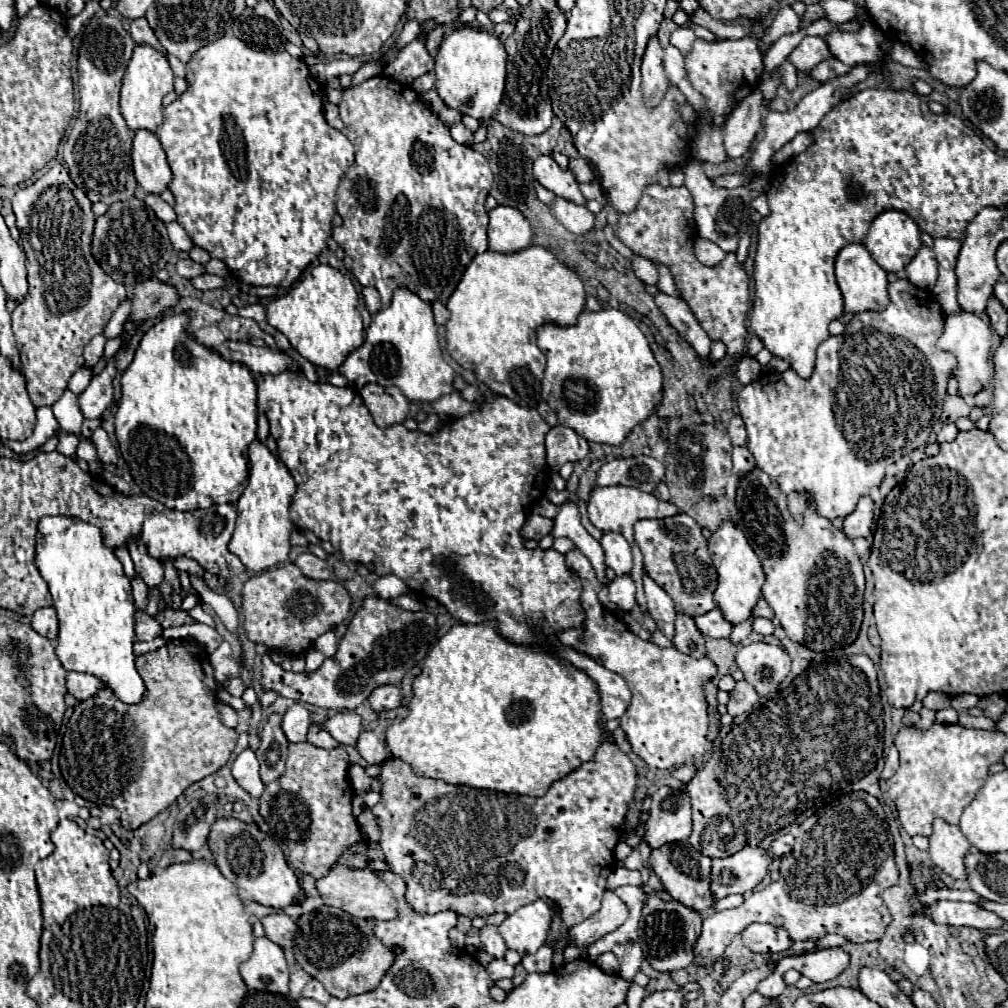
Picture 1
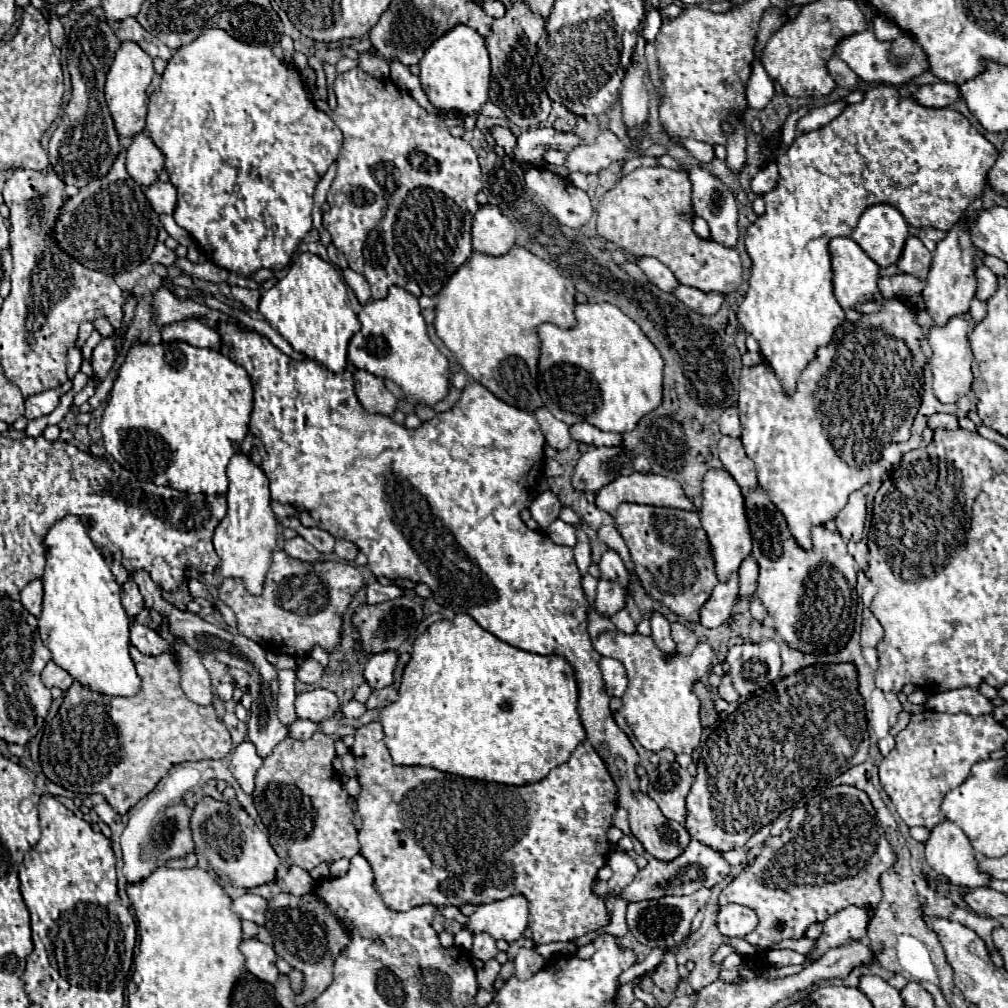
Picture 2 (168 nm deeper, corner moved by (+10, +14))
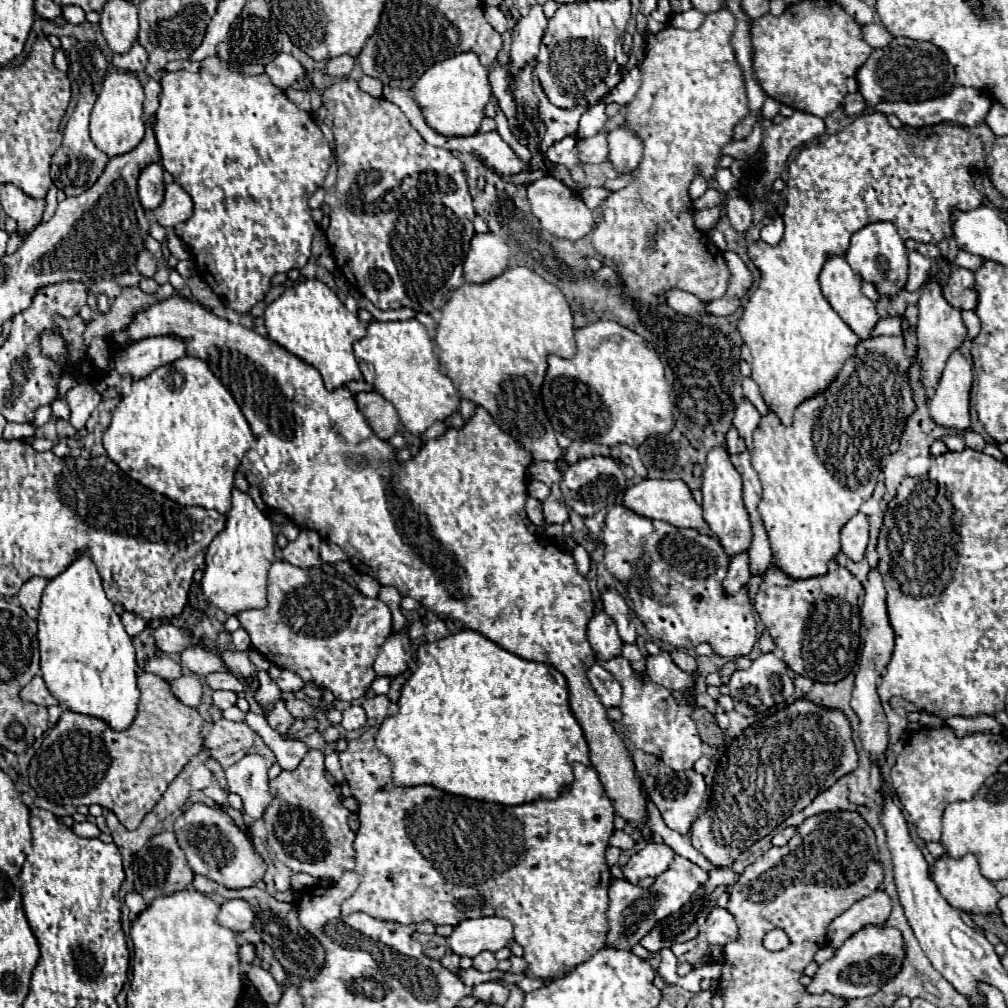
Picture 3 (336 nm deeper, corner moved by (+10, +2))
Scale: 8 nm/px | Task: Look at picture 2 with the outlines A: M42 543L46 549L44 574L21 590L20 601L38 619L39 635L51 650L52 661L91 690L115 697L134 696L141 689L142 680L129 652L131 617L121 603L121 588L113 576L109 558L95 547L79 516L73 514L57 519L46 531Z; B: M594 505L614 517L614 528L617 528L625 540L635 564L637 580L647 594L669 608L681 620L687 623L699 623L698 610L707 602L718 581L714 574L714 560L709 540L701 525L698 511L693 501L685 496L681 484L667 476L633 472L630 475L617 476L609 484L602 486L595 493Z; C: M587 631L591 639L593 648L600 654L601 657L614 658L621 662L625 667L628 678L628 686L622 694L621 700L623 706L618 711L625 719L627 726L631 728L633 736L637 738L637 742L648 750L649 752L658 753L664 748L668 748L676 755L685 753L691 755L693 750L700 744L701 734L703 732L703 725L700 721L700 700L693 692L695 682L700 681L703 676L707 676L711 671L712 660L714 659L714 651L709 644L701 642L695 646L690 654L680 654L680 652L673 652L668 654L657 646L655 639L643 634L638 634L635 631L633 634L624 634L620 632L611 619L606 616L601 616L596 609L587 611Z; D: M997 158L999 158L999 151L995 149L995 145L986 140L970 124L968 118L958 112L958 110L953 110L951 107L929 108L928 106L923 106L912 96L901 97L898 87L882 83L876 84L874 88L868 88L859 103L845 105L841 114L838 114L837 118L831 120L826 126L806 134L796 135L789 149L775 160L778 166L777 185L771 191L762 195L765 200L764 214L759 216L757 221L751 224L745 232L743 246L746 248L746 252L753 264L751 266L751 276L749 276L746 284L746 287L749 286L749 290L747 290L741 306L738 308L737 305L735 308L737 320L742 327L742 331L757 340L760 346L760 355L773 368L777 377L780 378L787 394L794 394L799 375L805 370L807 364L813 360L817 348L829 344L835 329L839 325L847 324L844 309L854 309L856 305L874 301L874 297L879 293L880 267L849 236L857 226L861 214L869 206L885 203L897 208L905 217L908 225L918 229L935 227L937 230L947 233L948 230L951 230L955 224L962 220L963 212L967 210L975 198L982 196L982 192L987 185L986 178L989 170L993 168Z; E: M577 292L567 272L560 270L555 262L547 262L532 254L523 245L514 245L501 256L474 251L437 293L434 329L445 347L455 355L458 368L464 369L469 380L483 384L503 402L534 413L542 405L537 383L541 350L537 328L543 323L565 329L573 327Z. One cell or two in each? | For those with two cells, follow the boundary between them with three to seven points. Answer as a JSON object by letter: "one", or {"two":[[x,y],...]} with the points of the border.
{"A":{"two":[[40,579],[43,597],[38,619]]},"B":{"two":[[696,510],[624,501],[616,510],[615,517]]},"C":"one","D":{"two":[[848,236],[833,237],[827,245],[832,272],[833,294],[843,309]]},"E":"one"}

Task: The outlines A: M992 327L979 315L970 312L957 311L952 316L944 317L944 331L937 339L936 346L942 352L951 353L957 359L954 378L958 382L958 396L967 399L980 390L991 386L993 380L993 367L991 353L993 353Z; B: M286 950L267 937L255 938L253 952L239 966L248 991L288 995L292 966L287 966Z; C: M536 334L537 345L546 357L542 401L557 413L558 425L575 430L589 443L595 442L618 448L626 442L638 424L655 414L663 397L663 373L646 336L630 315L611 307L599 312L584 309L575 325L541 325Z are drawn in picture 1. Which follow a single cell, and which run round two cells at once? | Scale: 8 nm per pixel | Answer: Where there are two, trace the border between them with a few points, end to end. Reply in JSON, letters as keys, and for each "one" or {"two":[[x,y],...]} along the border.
{"A":"one","B":"one","C":"one"}

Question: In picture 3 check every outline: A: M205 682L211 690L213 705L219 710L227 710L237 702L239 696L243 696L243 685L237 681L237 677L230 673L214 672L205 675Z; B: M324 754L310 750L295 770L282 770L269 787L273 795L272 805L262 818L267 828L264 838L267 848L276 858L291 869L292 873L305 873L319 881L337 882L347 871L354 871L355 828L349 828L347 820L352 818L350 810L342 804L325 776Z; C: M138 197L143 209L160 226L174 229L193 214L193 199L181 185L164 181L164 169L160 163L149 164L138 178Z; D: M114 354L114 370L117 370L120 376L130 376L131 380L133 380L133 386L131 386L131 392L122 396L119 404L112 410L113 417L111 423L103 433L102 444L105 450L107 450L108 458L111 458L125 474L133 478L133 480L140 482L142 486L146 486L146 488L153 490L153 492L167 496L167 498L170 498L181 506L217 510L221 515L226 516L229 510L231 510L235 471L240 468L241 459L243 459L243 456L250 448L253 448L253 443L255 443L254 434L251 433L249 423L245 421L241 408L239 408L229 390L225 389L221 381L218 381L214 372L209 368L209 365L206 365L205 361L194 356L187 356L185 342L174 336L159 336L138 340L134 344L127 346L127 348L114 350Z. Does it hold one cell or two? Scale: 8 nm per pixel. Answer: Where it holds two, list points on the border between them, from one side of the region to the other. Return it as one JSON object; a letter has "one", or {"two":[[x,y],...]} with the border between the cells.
{"A":{"two":[[213,691],[229,689],[239,695]]},"B":"one","C":{"two":[[166,184],[162,201],[151,214]]},"D":{"two":[[186,355],[178,357],[169,363],[159,365],[147,375],[133,381]]}}

